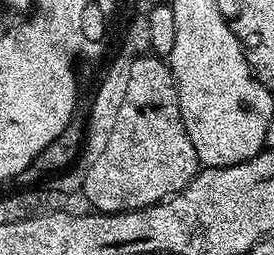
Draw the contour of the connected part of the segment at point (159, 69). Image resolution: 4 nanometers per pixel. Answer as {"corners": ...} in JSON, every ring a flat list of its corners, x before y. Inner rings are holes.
{"corners":[[157,55,153,60,140,60,140,63,133,64,127,99,124,100,119,123,116,123,115,135,107,151,99,155,86,170,83,190,90,198,93,209,100,214,133,212,135,208,157,204,159,200,166,200,175,192,181,192,201,167,198,154,194,154,194,142,190,142,190,134,186,134,186,126,180,117,180,103,171,68]]}

